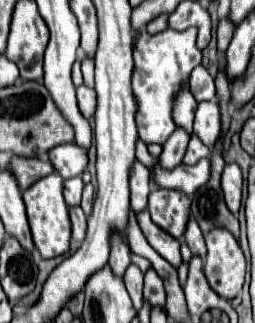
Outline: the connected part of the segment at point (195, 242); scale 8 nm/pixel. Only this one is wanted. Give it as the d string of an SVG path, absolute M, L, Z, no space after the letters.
M190 218L190 222L188 222L188 228L186 228L186 234L184 234L184 240L186 240L186 244L188 244L188 248L192 250L194 256L200 256L200 258L206 256L204 236L202 236L202 232L200 232L196 220L192 220L192 218Z

